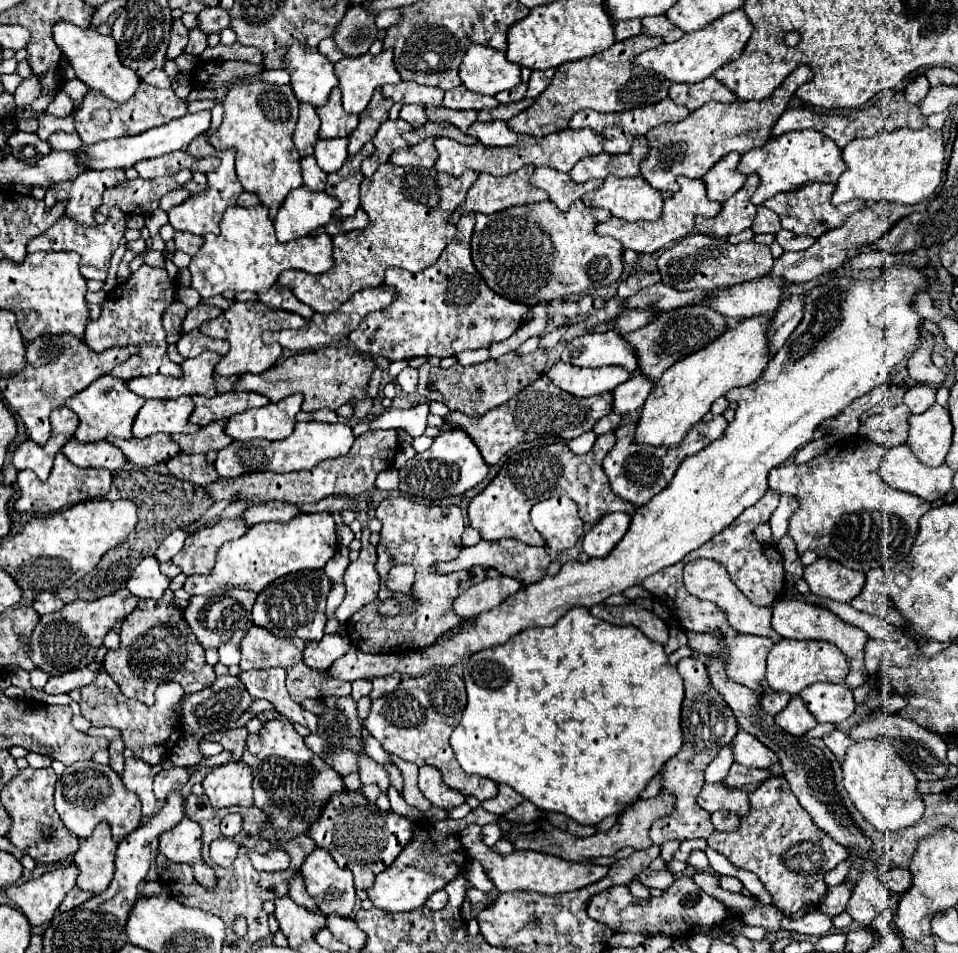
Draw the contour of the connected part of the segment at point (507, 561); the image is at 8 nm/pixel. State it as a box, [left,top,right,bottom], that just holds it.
[435,538,551,586]

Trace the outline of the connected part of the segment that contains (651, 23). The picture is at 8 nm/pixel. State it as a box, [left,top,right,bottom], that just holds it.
[641,16,685,42]

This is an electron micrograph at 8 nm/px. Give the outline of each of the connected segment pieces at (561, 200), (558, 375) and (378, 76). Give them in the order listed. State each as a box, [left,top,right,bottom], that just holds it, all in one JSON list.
[[531,168,603,210],[545,362,629,398],[335,50,401,114]]

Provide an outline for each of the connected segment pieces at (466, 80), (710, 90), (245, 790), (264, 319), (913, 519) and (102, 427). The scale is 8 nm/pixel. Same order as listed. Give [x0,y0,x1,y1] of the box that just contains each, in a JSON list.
[[459,44,521,96],[669,76,737,112],[203,762,253,808],[199,300,281,376],[769,436,931,572],[65,374,145,444]]

